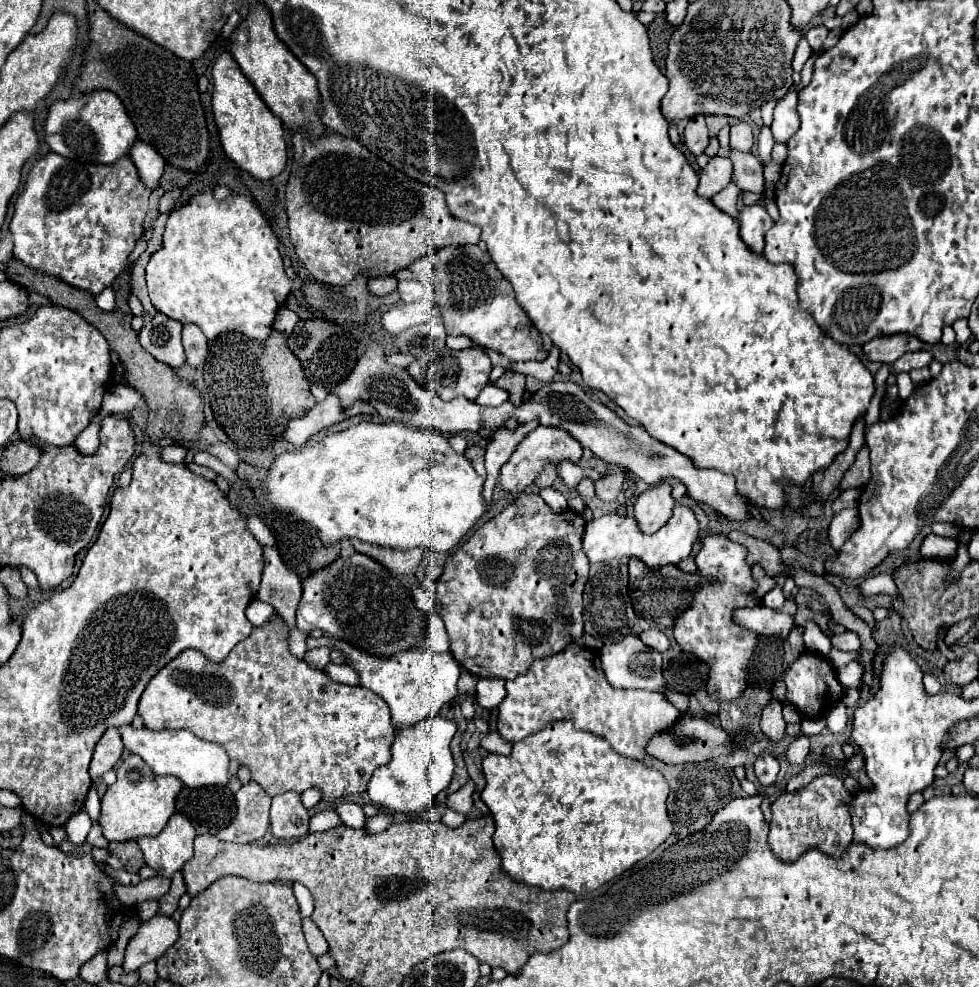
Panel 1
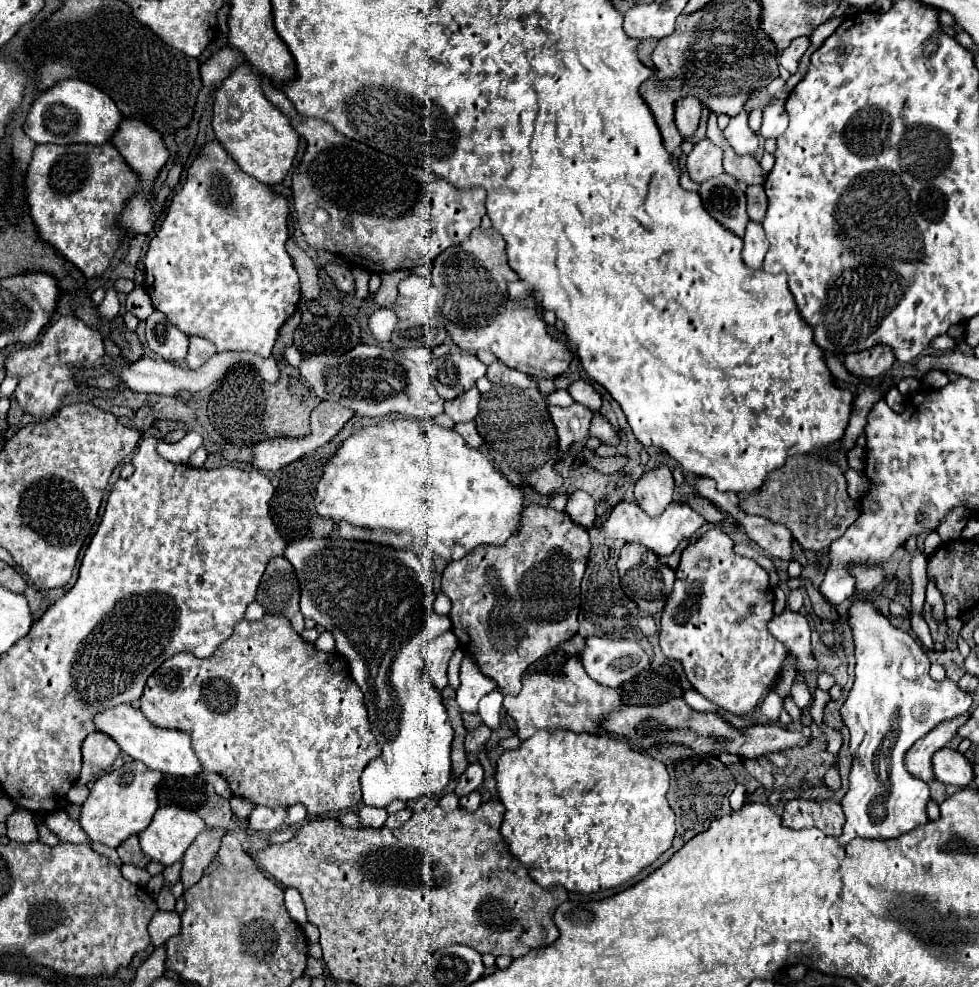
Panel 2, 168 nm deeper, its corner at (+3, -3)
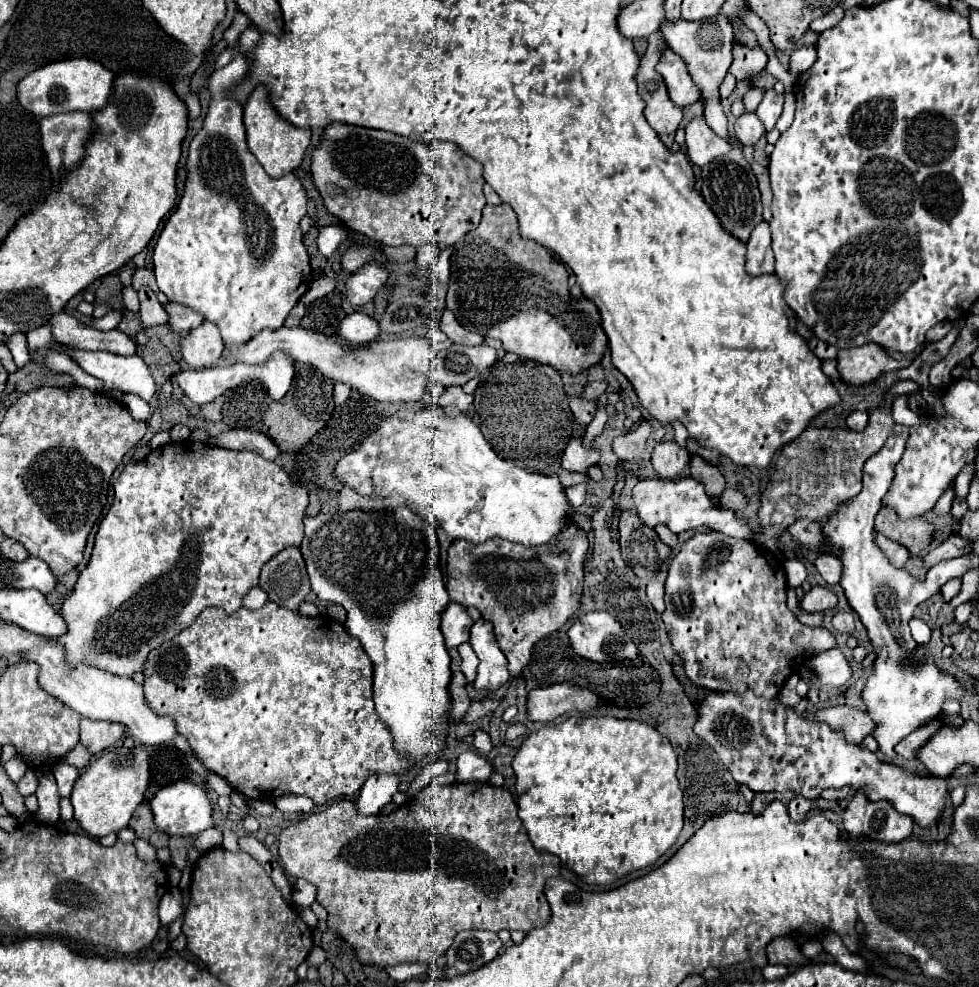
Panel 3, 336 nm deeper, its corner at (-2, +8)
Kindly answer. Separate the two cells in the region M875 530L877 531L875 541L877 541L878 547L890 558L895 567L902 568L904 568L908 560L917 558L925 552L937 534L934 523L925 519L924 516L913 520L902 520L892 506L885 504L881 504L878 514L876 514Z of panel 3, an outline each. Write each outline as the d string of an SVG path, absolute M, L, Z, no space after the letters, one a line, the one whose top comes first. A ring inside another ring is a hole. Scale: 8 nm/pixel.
M881 504L875 518L877 533L903 545L910 552L910 558L917 558L934 540L936 527L924 516L913 520L902 520L892 506Z
M877 533L875 541L877 541L878 547L890 558L891 563L895 565L895 567L904 568L907 561L911 559L910 552L906 547L896 541L891 541L888 537L884 537L884 535Z

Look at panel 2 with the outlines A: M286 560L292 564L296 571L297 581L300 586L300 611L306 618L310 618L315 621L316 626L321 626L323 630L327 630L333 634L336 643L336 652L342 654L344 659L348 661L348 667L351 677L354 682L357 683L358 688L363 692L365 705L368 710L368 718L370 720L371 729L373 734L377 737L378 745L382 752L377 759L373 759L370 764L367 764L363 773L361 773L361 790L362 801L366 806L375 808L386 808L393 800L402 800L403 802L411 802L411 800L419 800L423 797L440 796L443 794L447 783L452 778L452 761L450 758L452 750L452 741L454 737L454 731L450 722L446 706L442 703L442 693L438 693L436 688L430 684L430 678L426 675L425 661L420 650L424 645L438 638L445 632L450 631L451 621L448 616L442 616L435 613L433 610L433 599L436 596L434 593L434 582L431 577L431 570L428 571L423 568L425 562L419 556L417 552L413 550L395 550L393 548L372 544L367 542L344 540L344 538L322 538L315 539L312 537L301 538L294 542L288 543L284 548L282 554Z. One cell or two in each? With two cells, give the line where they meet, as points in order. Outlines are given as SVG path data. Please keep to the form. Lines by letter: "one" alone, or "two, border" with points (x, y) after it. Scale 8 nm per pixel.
A: one

